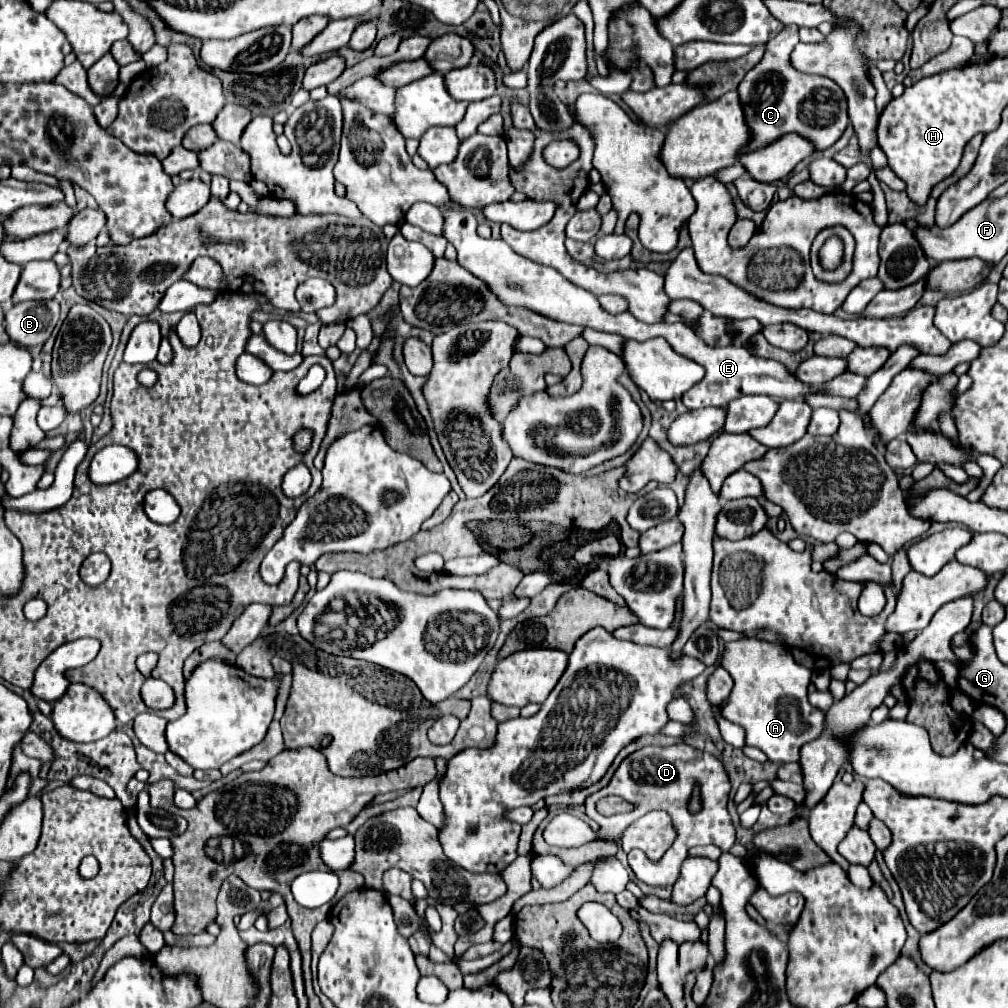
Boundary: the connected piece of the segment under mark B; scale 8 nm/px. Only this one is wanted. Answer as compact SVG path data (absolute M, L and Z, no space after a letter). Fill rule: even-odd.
M56 299L24 301L12 305L4 317L10 341L24 347L34 347L42 345L50 337L60 317L60 305Z

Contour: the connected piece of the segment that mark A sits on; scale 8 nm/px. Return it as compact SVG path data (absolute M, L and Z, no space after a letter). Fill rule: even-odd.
M754 639L728 641L724 645L720 665L734 679L734 687L728 695L728 703L722 707L722 717L740 725L746 731L746 745L752 745L764 751L770 761L778 761L778 763L798 761L800 747L816 739L824 729L824 713L820 709L814 709L808 703L807 685L811 683L812 671L796 663L792 659L792 653L784 645L754 641Z

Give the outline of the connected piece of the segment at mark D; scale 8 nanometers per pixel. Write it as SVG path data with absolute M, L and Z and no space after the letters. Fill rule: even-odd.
M684 743L668 745L668 747L648 745L648 747L642 747L642 749L634 751L632 755L628 755L620 763L620 767L616 769L612 781L604 789L592 793L586 799L584 807L586 807L586 815L590 819L594 819L604 829L606 839L618 839L622 835L622 829L626 829L634 819L642 817L644 813L654 811L654 809L664 809L674 821L674 829L678 833L676 843L670 847L670 851L666 851L662 855L660 861L650 861L643 851L633 849L628 854L628 863L640 881L644 881L648 885L668 887L668 885L676 883L682 861L686 861L690 847L712 843L712 845L718 845L726 853L734 845L736 831L734 831L732 819L730 819L728 809L726 809L728 793L730 793L730 781L724 773L722 763L714 755L692 749ZM696 781L702 785L702 811L698 815L690 815L686 809L686 801L690 799L690 791L692 791L692 785ZM606 795L618 795L624 801L634 803L636 809L632 813L624 813L624 815L602 817L596 811L596 801L606 797Z

